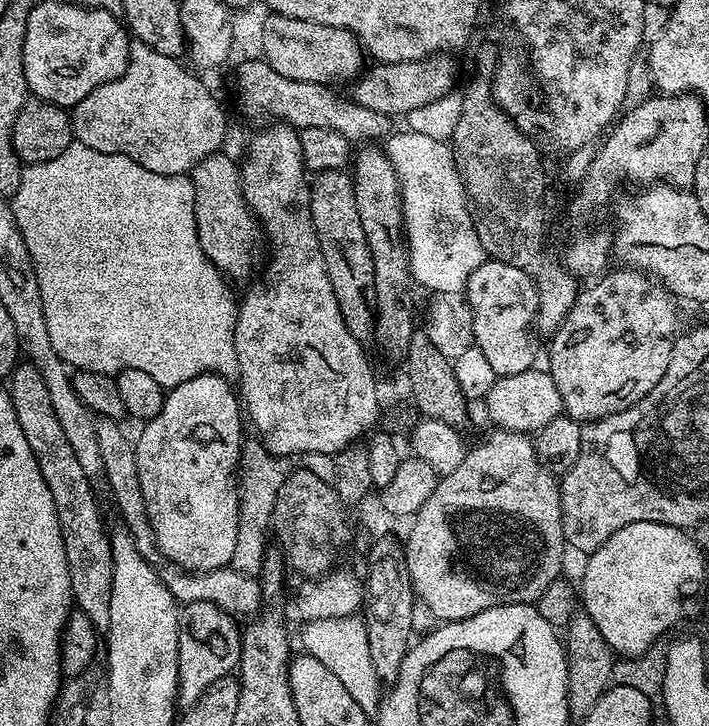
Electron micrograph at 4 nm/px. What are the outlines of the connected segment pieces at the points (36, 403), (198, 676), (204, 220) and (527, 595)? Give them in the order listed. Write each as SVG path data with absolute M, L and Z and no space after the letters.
M31 362L21 363L12 374L10 395L12 408L18 414L18 422L22 426L22 434L26 434L30 450L34 450L34 458L42 470L42 478L46 478L46 486L50 486L50 494L58 510L75 607L85 612L98 630L107 629L110 622L112 541L109 529L104 529L104 520L96 505L97 493L93 492L86 474L82 474L82 466L50 402L50 390L46 388L42 374Z
M210 602L184 604L180 613L178 634L178 694L176 699L181 709L187 710L202 698L202 694L218 682L218 678L232 676L240 662L242 628L237 617L216 607Z
M219 151L198 161L190 173L190 179L196 191L197 233L200 246L209 262L221 270L229 270L228 268L238 267L240 255L250 251L255 246L256 236L258 240L258 222L244 201L244 191L240 185L240 170L237 161L234 162L230 157L224 155L223 151Z
M516 434L508 440L488 440L485 444L480 444L477 448L469 447L464 453L464 461L458 466L458 470L454 470L450 475L443 477L437 483L436 489L430 494L430 498L426 498L426 502L422 505L420 509L416 511L415 516L411 517L410 524L412 524L412 529L408 532L408 540L403 541L404 548L404 558L405 566L408 572L408 579L411 583L411 588L418 597L419 603L425 604L434 615L437 616L437 621L447 622L449 620L465 620L470 618L474 614L478 614L482 610L490 610L494 606L506 606L507 604L535 604L538 598L542 598L542 594L546 594L546 590L550 587L555 580L561 579L562 573L560 572L564 568L564 552L566 553L566 541L564 539L564 531L562 530L562 514L560 513L560 485L558 483L557 477L553 473L549 472L539 460L536 459L536 450L533 441L529 439L527 435Z

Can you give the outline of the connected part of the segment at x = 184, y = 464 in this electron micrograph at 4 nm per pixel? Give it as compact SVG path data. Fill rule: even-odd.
M205 374L198 378L192 378L190 382L182 382L177 388L171 389L165 395L164 404L160 407L160 413L153 420L143 425L144 433L140 436L140 444L136 448L136 461L138 462L138 485L144 500L148 503L148 516L152 519L152 528L158 535L164 536L164 552L180 564L181 569L205 572L211 568L226 568L232 564L234 558L234 546L238 543L238 514L240 513L240 494L238 491L238 469L240 467L240 416L242 420L242 404L238 399L227 379L219 374Z

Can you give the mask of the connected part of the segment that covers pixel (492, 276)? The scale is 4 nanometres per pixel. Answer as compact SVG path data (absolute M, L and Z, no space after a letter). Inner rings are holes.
M485 259L474 274L470 274L466 289L469 308L473 314L473 338L480 356L490 362L496 377L522 374L527 368L533 367L532 336L534 337L534 321L536 319L536 281L528 268L519 268L501 260Z

